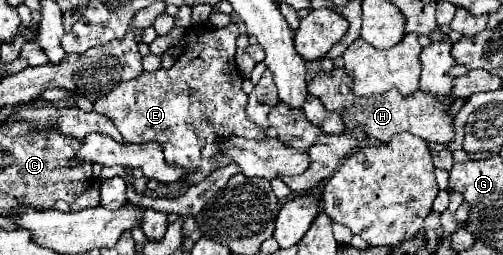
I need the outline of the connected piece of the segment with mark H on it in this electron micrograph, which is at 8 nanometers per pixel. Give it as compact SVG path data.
M334 69L332 77L326 77L324 73L320 73L318 77L314 77L312 83L308 83L308 89L312 95L316 95L322 101L326 111L340 113L344 127L348 131L362 129L370 137L382 143L388 143L394 135L404 133L404 131L416 137L422 137L424 141L434 141L434 143L444 143L444 145L454 141L454 117L448 115L448 109L454 103L452 97L442 97L440 101L438 97L432 97L430 93L424 93L424 91L416 91L404 97L398 89L390 89L380 95L358 99L352 93L352 79L346 75L344 69Z

